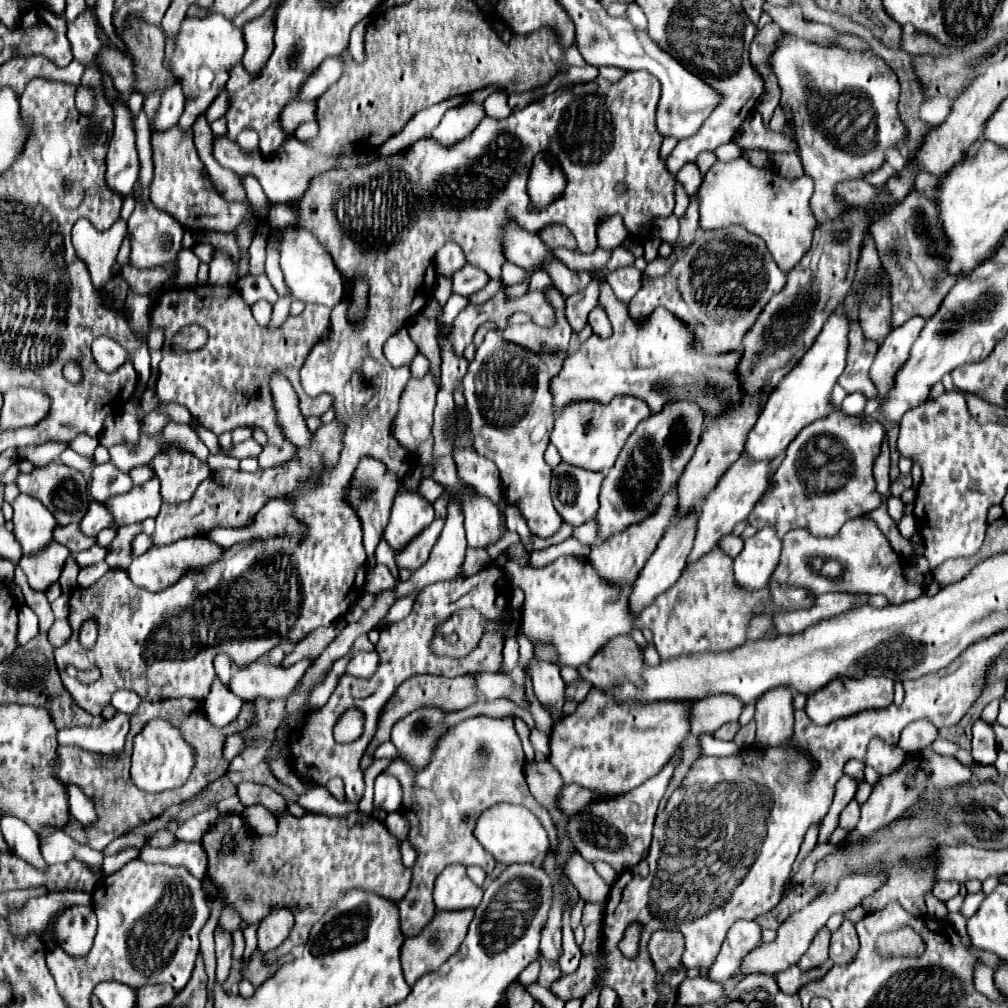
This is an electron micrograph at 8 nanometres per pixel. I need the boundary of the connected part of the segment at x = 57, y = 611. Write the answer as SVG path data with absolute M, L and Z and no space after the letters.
M63 594L61 598L57 598L57 600L51 604L53 614L55 614L57 620L67 620L67 600L69 600L69 598Z

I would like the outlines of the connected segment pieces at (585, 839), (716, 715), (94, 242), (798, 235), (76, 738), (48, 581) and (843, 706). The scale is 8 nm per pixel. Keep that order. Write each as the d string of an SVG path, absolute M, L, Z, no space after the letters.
M675 754L673 760L667 762L659 774L647 780L647 784L641 784L639 788L635 788L635 792L627 792L627 796L621 796L619 800L595 802L581 814L573 816L567 824L567 830L579 854L587 862L603 860L611 864L617 872L627 872L627 868L635 868L635 864L639 864L639 860L647 856L659 800L663 798L667 784L673 778L673 772L679 764L681 764L681 754Z
M711 696L711 700L701 700L699 704L695 704L691 708L691 734L701 736L703 732L715 732L719 726L727 724L727 722L737 722L739 714L741 714L743 704L739 704L739 700L735 700L735 696Z
M81 218L73 226L73 248L87 264L95 288L103 288L115 264L121 244L127 234L127 222L118 219L109 230L99 232L95 226Z
M745 158L731 162L715 162L705 174L699 188L699 224L705 230L719 230L729 224L741 224L749 232L761 236L767 242L777 266L791 270L811 248L817 220L809 210L809 198L813 194L813 180L801 176L797 180L783 178L773 166L757 168Z
M115 714L115 718L105 720L99 728L65 728L57 732L57 744L59 746L71 746L83 748L87 752L95 754L107 754L115 756L123 752L125 738L129 732L131 716L129 714Z
M51 540L51 544L47 544L47 550L35 552L35 554L37 554L35 558L23 560L21 566L25 568L29 586L33 590L45 592L53 582L59 580L59 574L63 570L65 558L69 556L69 550L57 540Z
M843 676L843 680L831 680L831 684L827 684L827 688L815 692L815 696L809 696L805 712L809 714L809 718L815 724L829 724L835 718L851 716L851 714L867 710L867 708L885 708L891 702L893 702L893 680L887 680L883 676L879 676L879 678L865 676L859 680L851 680L851 678Z

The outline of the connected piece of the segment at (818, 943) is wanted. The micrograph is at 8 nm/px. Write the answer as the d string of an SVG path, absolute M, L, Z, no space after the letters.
M821 928L815 936L815 940L811 942L809 950L801 956L799 960L799 968L801 970L811 970L811 968L817 968L821 964L825 964L829 960L829 930L827 928Z

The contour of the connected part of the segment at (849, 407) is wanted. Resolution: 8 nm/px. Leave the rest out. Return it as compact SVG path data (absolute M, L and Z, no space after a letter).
M853 392L843 400L843 408L841 410L847 416L855 416L855 414L861 414L865 410L865 404L867 404L867 398L863 396L863 392Z

